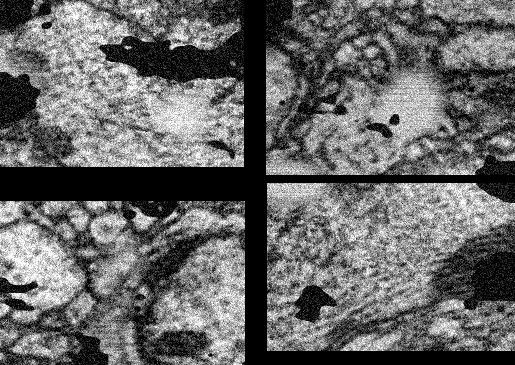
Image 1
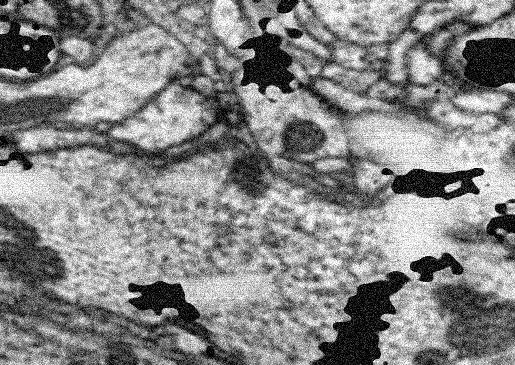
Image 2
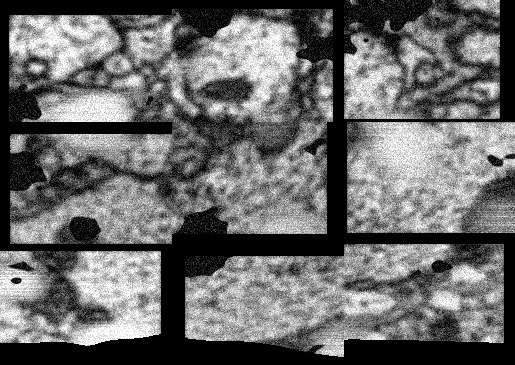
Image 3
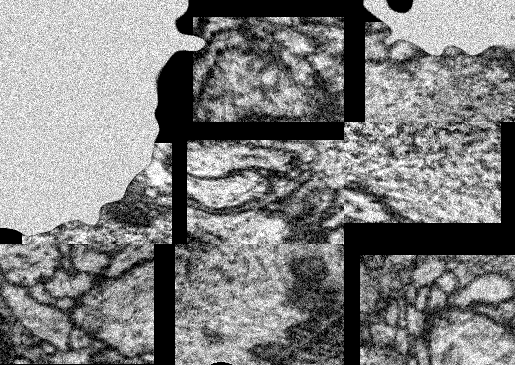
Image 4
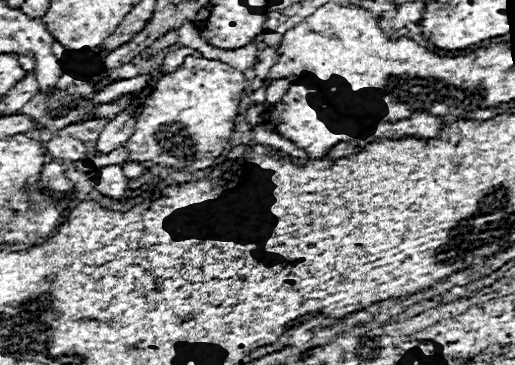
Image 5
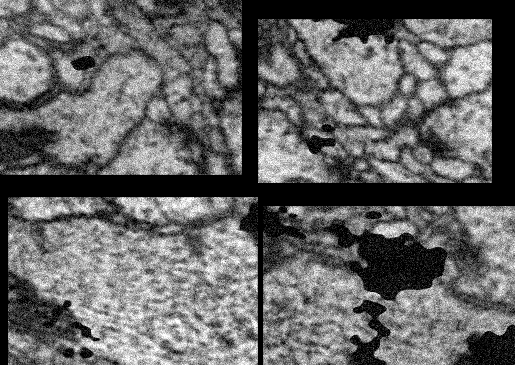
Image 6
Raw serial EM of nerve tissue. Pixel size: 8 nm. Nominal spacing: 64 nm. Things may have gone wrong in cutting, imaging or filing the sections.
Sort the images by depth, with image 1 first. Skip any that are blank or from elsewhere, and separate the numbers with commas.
1, 3, 4, 6, 2, 5

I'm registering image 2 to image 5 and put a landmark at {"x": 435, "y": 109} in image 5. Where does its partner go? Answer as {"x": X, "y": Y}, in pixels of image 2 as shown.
{"x": 33, "y": 123}

